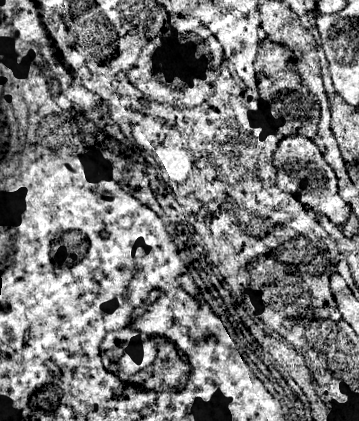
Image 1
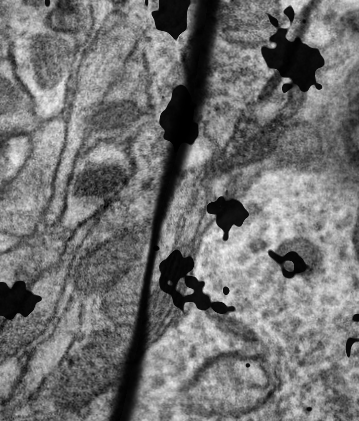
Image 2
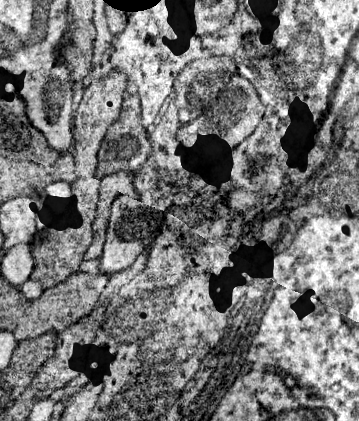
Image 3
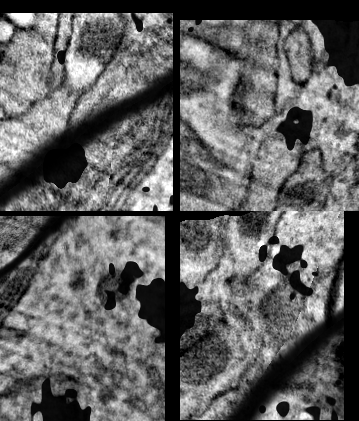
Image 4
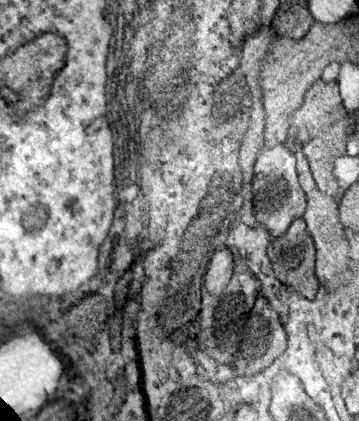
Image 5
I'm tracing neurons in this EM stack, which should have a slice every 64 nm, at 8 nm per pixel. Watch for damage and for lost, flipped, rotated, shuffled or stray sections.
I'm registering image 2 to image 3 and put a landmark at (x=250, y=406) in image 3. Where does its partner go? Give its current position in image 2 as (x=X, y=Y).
(x=184, y=351)

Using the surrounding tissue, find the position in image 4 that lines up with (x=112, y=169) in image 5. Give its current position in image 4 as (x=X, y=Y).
(x=26, y=292)

